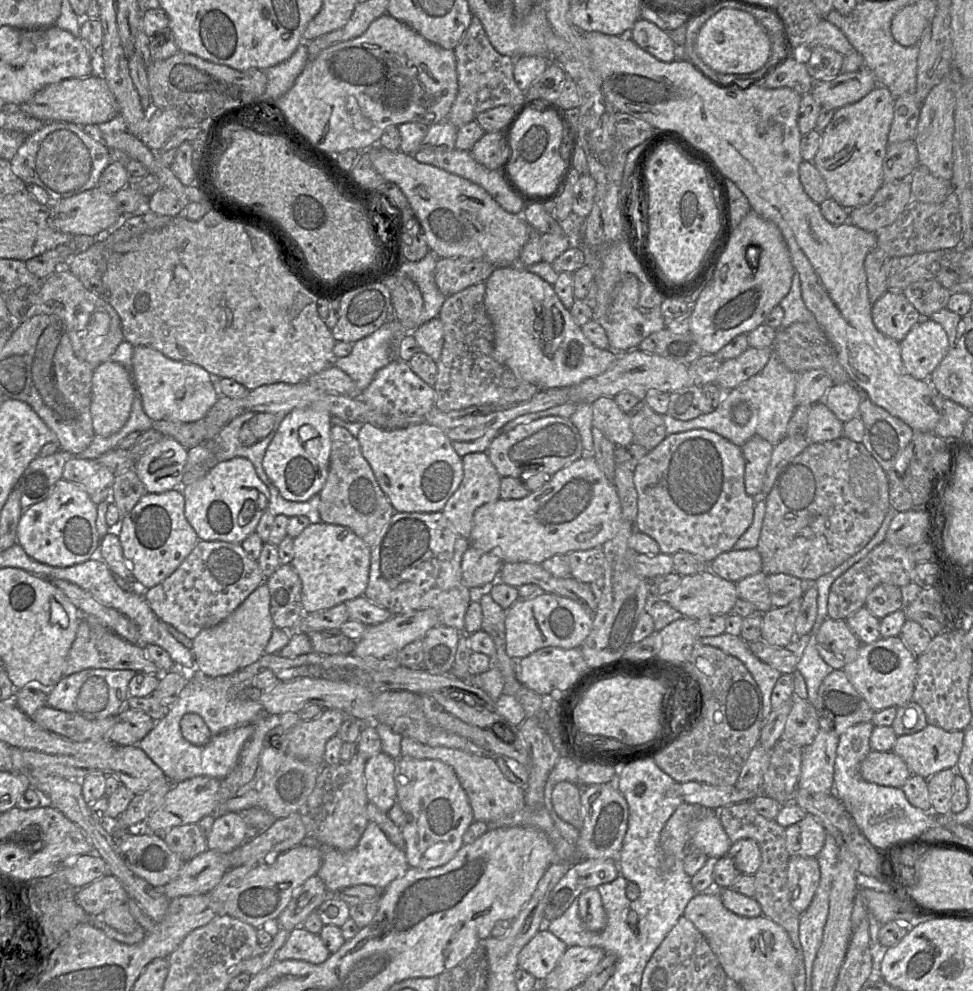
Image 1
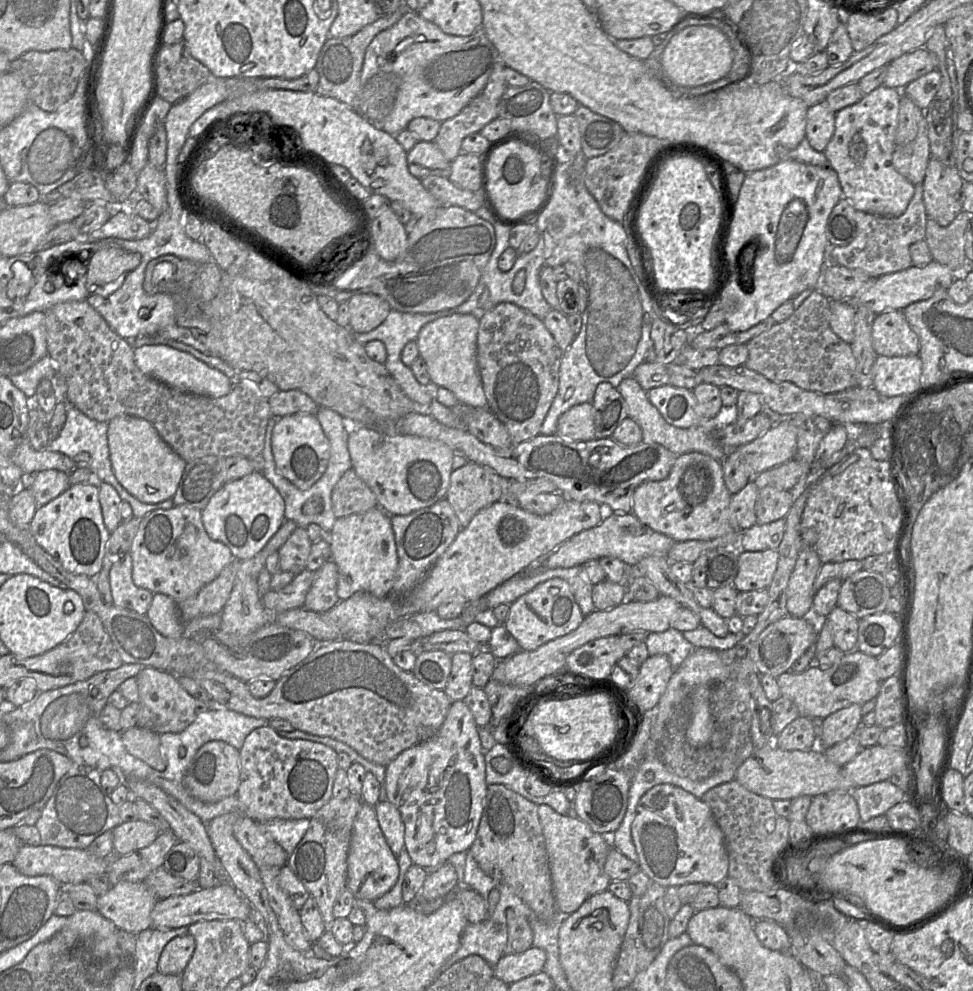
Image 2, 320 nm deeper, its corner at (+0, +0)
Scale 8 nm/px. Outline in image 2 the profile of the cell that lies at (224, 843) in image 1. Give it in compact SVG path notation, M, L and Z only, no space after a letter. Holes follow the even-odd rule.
M260 868L260 875L267 890L270 906L274 910L286 942L295 950L310 953L312 942L306 934L299 911L278 884L280 868Z

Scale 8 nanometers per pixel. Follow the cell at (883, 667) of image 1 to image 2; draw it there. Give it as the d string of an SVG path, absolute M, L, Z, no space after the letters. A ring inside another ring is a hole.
M858 649L845 653L827 669L809 666L803 673L785 672L777 677L781 695L790 698L804 717L826 718L852 704L863 705L876 699L882 681L878 677L877 657L869 656Z

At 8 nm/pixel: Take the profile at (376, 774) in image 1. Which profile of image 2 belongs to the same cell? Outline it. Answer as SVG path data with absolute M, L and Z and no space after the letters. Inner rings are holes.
M388 800L379 801L374 808L386 842L398 859L400 852L405 847L405 826L401 814Z

